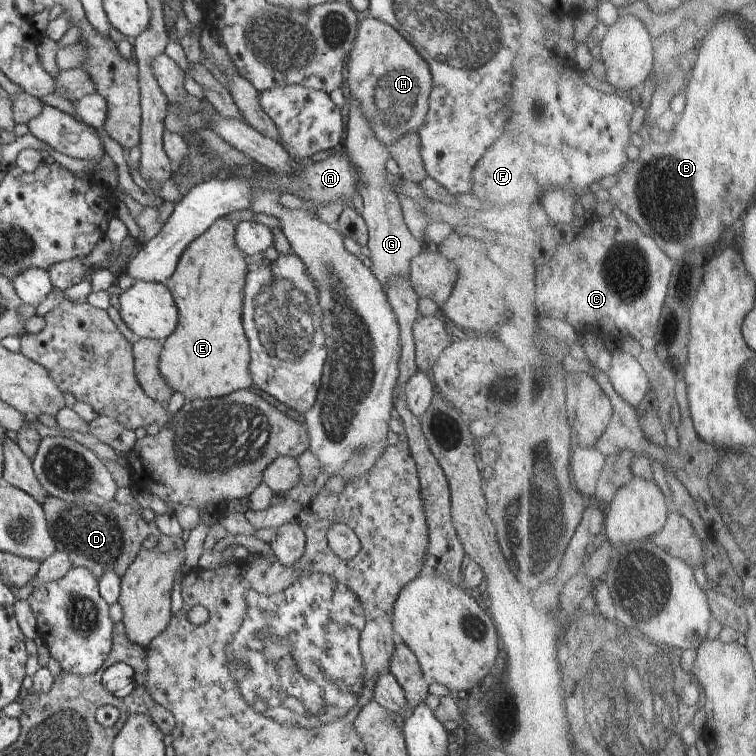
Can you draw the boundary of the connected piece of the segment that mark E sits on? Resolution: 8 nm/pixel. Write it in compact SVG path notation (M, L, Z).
M225 217L216 219L204 234L184 249L174 274L165 282L176 301L179 319L176 330L163 344L158 368L167 385L183 394L186 402L225 397L236 390L252 386L248 372L251 362L249 342L242 322L248 262L245 254L235 245L236 227Z

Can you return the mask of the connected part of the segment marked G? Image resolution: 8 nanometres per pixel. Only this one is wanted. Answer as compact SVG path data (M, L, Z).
M353 97L348 116L344 146L348 151L347 157L359 172L363 184L361 197L364 206L361 215L369 230L367 246L370 249L369 258L372 260L370 270L384 286L392 275L408 276L411 260L422 252L426 244L415 239L404 223L402 208L393 190L395 181L386 171L386 162L391 157L389 148L375 135L375 130Z

